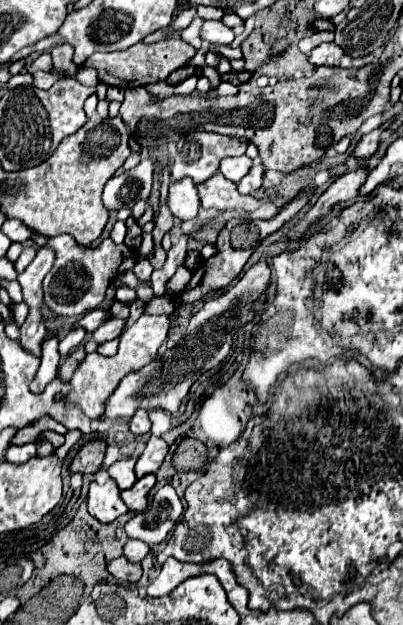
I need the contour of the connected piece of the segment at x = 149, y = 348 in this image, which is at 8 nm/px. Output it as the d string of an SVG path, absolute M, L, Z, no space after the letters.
M142 315L132 327L128 327L122 333L120 347L114 357L104 357L100 353L86 355L70 379L70 387L72 387L72 391L68 393L70 403L74 403L78 409L82 409L82 413L88 415L90 419L98 419L104 411L106 399L114 393L118 383L128 373L142 369L144 365L148 365L156 357L158 347L166 341L168 329L170 329L170 321L166 315Z

